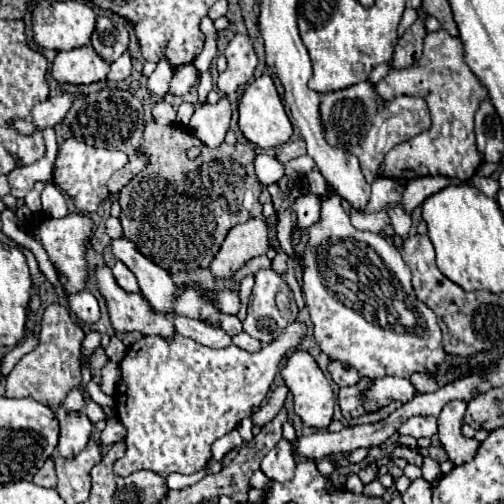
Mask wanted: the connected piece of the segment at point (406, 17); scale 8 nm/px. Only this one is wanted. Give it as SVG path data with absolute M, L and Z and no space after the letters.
M406 8L398 26L398 36L402 36L405 31L418 19L418 17L419 12L417 10Z

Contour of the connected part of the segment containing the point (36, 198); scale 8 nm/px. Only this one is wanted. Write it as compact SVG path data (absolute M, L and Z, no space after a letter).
M38 182L30 192L28 192L28 196L24 198L24 202L26 202L26 206L34 212L34 214L40 214L40 190L44 188L44 184L42 182Z

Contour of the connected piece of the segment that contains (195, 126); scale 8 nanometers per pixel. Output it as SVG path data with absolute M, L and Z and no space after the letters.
M220 98L218 104L214 106L198 106L196 112L190 118L190 132L198 136L206 146L214 148L220 146L226 138L226 132L230 128L230 118L232 118L232 106L228 98Z

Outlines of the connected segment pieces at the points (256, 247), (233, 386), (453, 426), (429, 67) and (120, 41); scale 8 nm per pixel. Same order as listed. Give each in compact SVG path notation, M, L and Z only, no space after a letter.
M250 218L248 222L234 226L222 242L210 270L218 278L230 278L250 258L266 254L270 248L268 226L262 218Z
M292 322L286 330L262 348L256 354L244 352L238 346L228 346L224 350L212 350L208 346L200 346L192 342L192 338L184 338L174 332L172 338L164 336L144 336L134 346L130 346L128 354L120 362L122 378L116 388L114 400L120 422L126 426L126 454L114 462L116 476L130 476L136 470L152 470L166 478L172 472L178 474L194 474L202 470L212 458L212 442L230 430L238 428L238 424L252 414L256 406L266 398L274 376L280 370L280 362L296 350L306 338L306 322Z
M452 400L442 408L442 412L438 416L440 444L444 446L444 450L448 452L450 460L454 464L464 464L464 462L472 460L480 446L476 440L468 440L462 436L466 406L468 406L468 402Z
M446 30L432 32L424 38L424 54L412 68L392 68L378 84L376 92L384 100L396 96L420 96L426 100L432 116L432 128L414 136L412 140L394 146L380 168L386 178L420 178L420 176L448 176L458 180L470 180L482 164L480 150L474 140L474 112L480 102L488 98L488 90L468 70L464 62L464 46L458 38L452 38Z
M100 16L96 22L96 34L92 34L92 48L106 60L114 62L120 58L130 44L130 34L126 22L118 16Z

